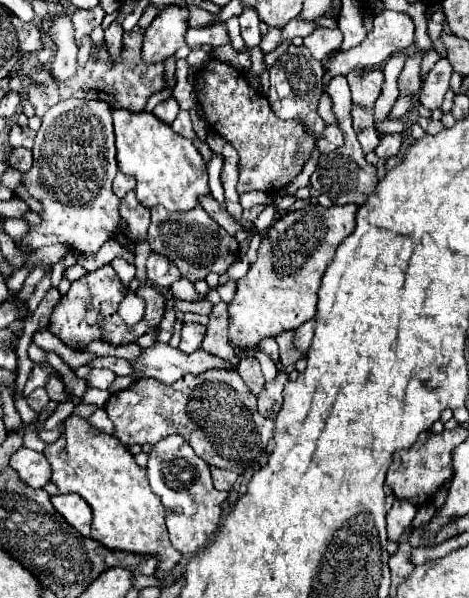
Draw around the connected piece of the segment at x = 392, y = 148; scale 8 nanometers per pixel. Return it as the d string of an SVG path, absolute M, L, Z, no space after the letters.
M382 135L382 139L380 139L380 145L376 147L376 155L378 155L380 159L394 157L394 155L398 153L400 145L402 145L402 139L400 139L400 135Z

